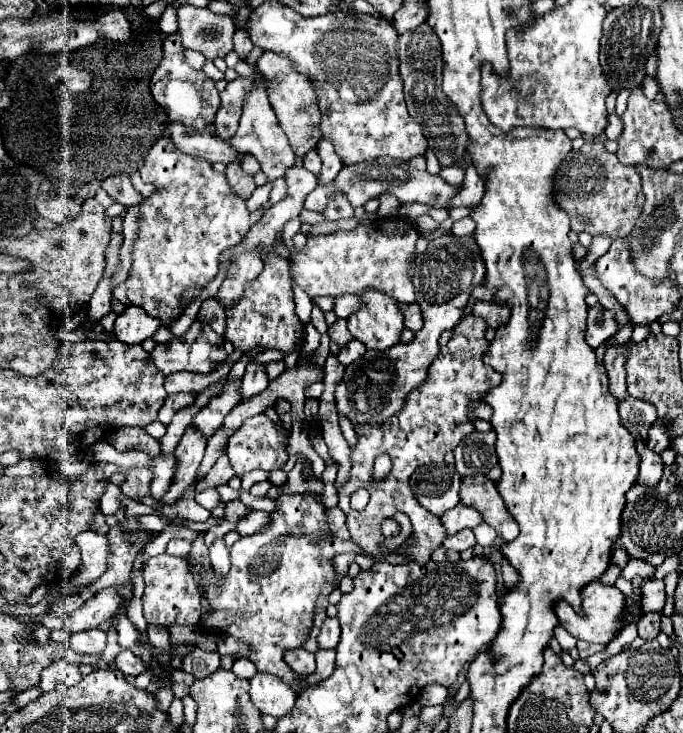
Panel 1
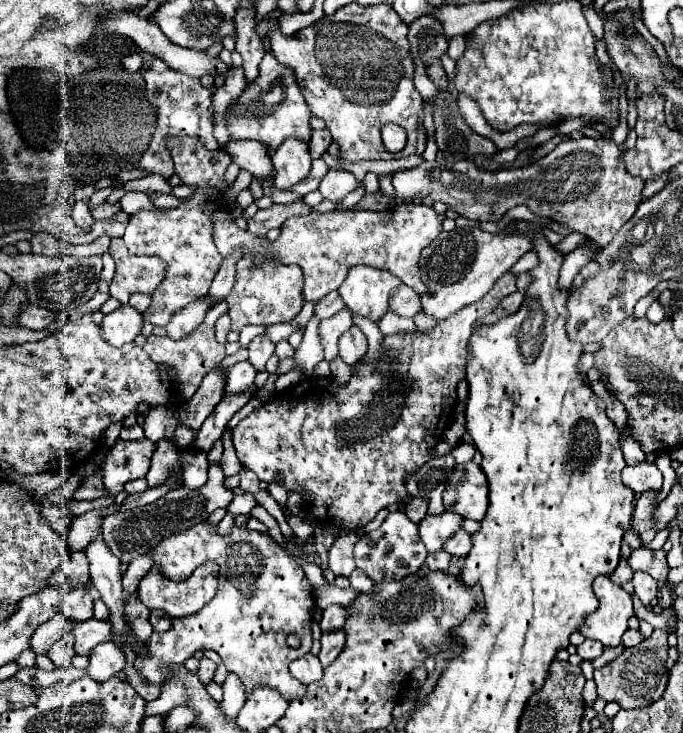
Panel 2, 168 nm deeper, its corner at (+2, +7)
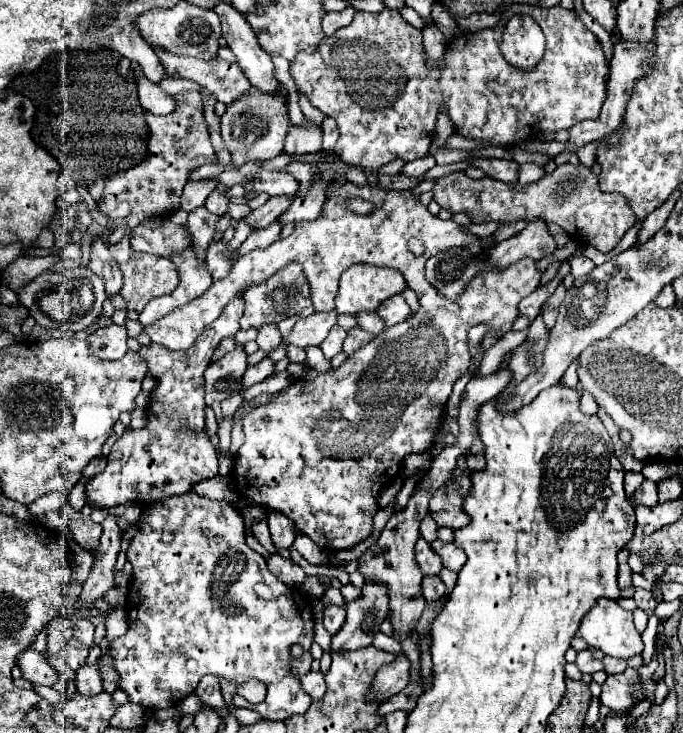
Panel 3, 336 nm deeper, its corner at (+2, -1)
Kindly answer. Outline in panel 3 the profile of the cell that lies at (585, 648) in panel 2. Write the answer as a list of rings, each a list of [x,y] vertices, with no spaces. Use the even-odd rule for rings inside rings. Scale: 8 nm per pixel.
[[[591,650],[577,652],[575,664],[577,664],[577,668],[579,668],[583,674],[595,674],[595,672],[603,670],[603,662],[601,662],[601,660],[595,660],[595,658],[591,656]]]

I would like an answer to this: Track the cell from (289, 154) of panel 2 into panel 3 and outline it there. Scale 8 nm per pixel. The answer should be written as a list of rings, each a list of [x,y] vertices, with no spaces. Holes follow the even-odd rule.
[[[305,120],[303,126],[291,124],[285,140],[285,154],[295,158],[303,154],[315,154],[321,150],[321,138],[323,138],[321,124],[315,124],[311,120]]]

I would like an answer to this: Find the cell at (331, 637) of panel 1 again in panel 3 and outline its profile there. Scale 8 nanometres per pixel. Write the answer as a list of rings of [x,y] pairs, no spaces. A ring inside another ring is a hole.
[[[329,604],[325,608],[325,618],[323,618],[323,624],[329,630],[329,634],[337,634],[337,630],[341,630],[343,622],[345,622],[345,606]]]

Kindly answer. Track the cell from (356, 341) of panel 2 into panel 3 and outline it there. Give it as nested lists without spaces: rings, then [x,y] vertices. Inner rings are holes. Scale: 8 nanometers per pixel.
[[[355,326],[355,328],[351,328],[351,330],[347,332],[345,344],[343,344],[343,352],[351,356],[351,354],[357,352],[361,346],[365,346],[371,338],[373,338],[373,336],[371,336],[369,332],[365,332],[365,330],[361,330],[359,326]]]

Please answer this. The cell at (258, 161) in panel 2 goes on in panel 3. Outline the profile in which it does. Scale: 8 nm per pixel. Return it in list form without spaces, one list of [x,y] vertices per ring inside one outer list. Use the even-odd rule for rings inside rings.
[[[251,162],[241,166],[243,174],[255,174],[253,192],[265,192],[269,196],[295,196],[299,190],[299,180],[291,174],[283,174],[279,170],[263,170],[261,162]]]

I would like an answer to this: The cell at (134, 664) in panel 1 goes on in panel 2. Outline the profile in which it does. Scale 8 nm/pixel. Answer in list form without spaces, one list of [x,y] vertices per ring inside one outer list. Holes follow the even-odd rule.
[[[103,642],[101,646],[97,646],[97,650],[93,650],[89,658],[91,662],[87,672],[91,674],[91,678],[97,678],[99,682],[115,676],[127,664],[125,652],[115,642]]]

